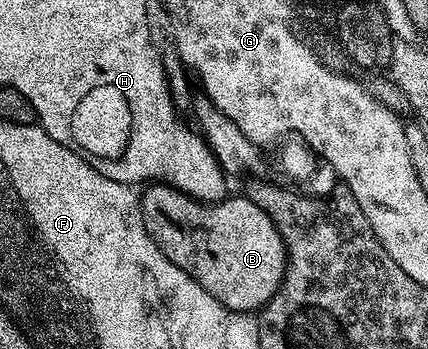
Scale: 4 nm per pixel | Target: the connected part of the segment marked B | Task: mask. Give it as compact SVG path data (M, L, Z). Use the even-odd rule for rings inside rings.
M165 183L147 184L141 194L144 227L156 247L160 247L169 261L176 263L180 271L184 271L204 287L231 314L253 314L267 305L272 295L276 295L282 285L282 276L286 274L286 245L282 242L280 231L276 231L272 219L267 213L260 211L260 207L256 207L249 196L227 195L221 201L207 203L189 197Z

